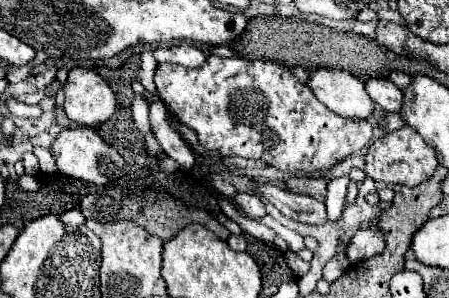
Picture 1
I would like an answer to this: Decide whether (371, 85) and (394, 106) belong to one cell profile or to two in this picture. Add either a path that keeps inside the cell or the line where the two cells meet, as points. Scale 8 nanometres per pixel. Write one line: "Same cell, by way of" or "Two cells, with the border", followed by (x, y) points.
Same cell, by way of (391, 106)

